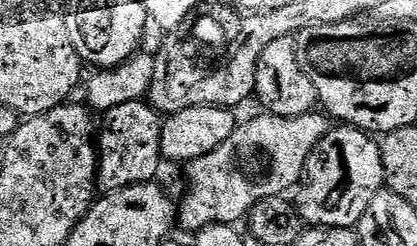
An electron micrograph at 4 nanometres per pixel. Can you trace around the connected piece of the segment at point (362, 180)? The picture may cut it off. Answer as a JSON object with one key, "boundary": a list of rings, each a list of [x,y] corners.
{"boundary":[[[338,124],[327,129],[318,147],[310,153],[306,162],[306,173],[302,175],[300,189],[297,191],[296,209],[307,227],[326,227],[328,229],[348,229],[357,227],[358,221],[368,212],[372,200],[383,193],[386,186],[385,168],[382,163],[380,145],[365,130],[356,130],[352,126]]]}

